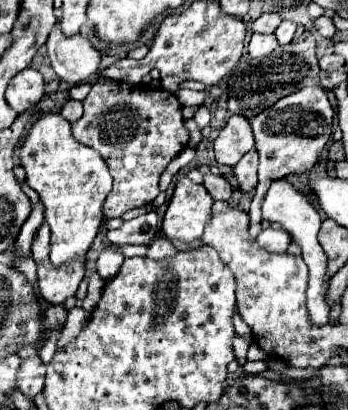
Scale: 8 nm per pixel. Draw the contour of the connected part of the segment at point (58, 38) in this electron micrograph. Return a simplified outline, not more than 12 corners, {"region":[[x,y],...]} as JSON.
{"region":[[83,35],[47,39],[51,67],[69,85],[97,73],[97,49]]}

